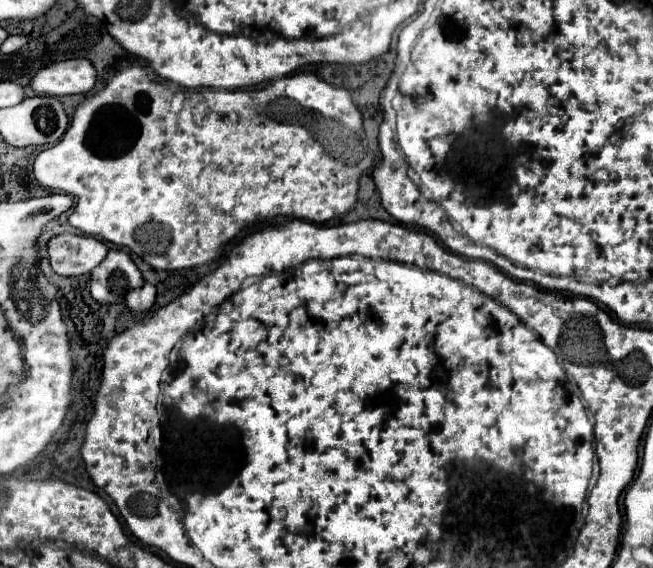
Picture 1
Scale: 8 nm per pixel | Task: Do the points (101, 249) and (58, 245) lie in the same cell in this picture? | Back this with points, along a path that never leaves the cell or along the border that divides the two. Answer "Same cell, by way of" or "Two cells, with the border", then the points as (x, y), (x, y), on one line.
Same cell, by way of (81, 259)

